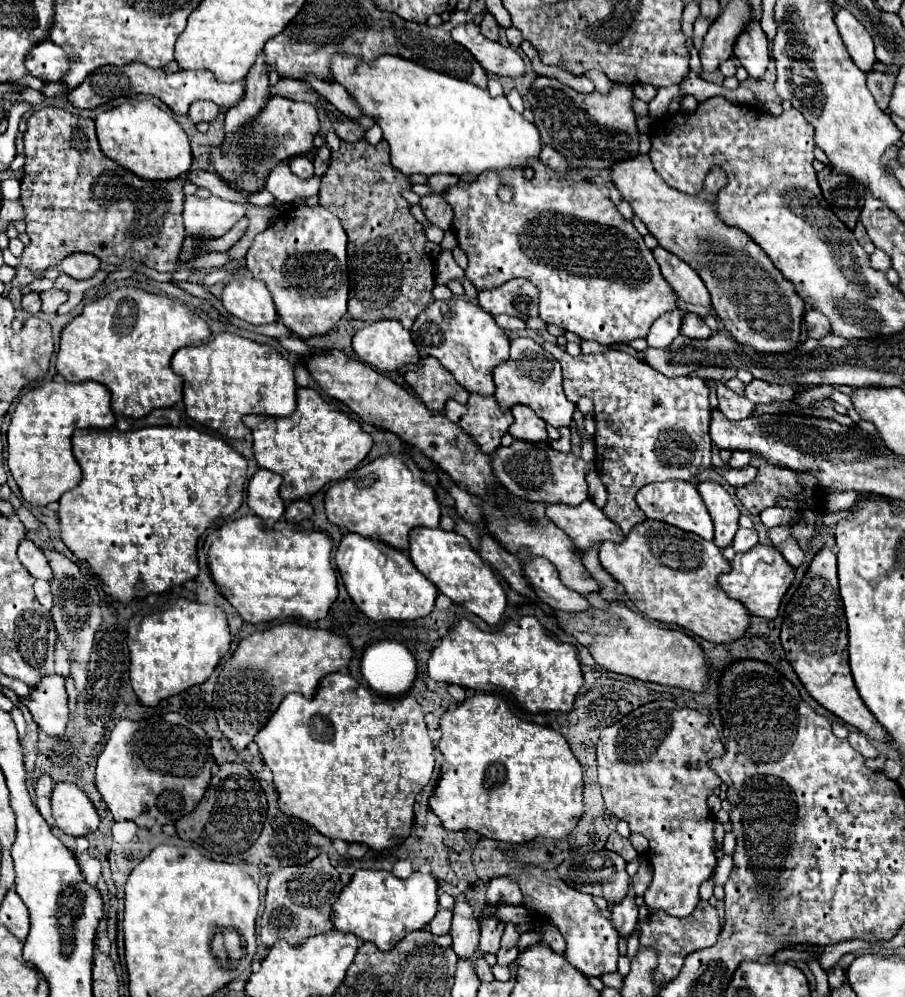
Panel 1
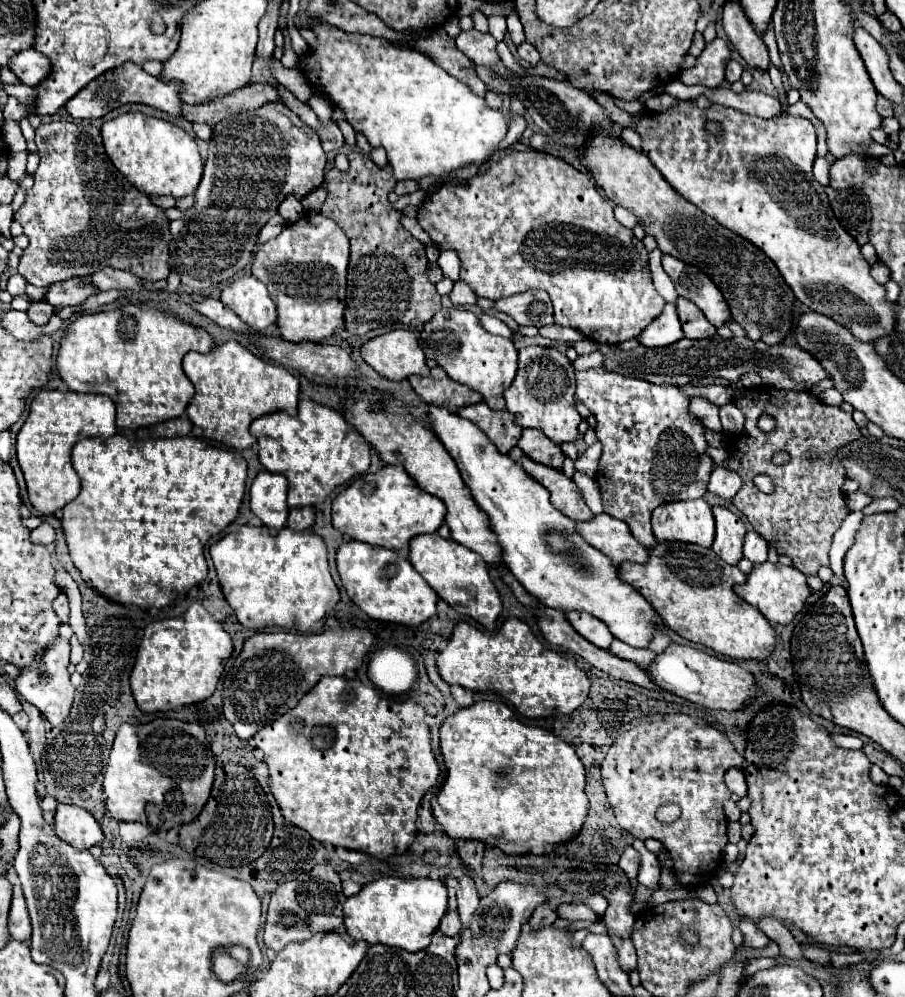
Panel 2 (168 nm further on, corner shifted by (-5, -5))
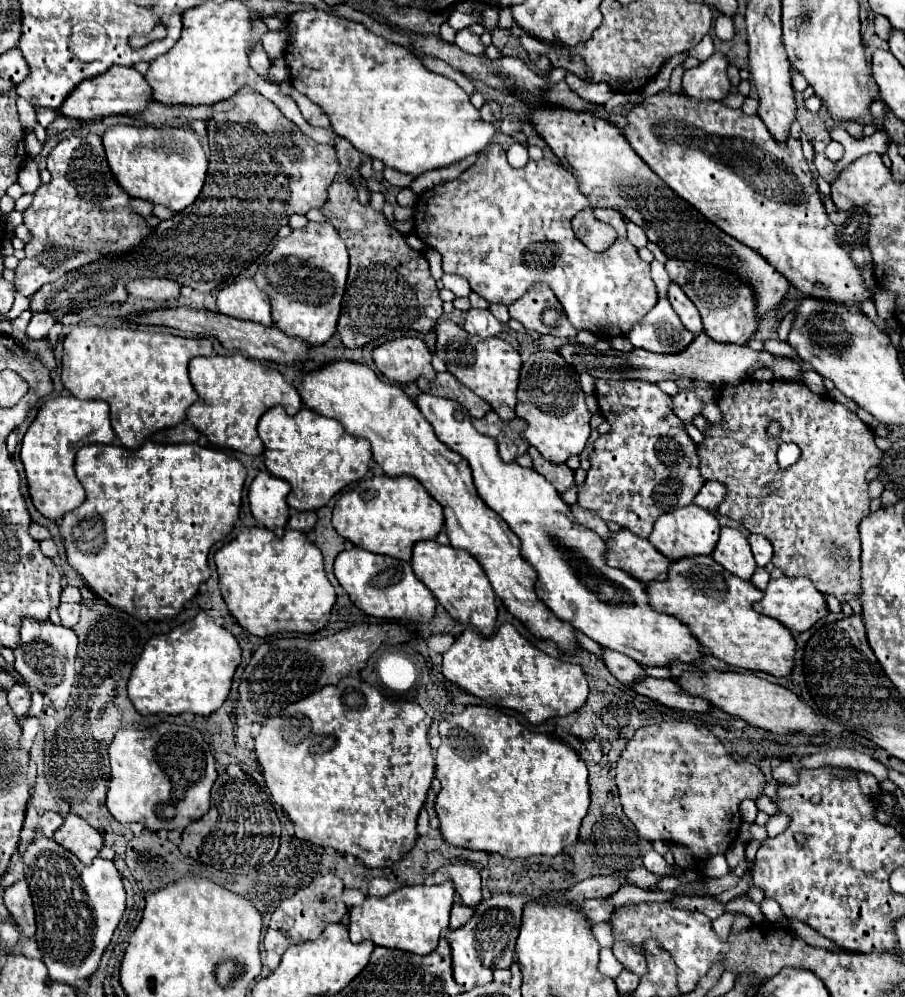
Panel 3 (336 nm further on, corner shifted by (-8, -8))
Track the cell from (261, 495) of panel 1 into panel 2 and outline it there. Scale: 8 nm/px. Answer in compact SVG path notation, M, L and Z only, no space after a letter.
M259 472L249 490L251 510L261 522L269 528L279 532L285 528L289 506L287 506L287 478L283 474L273 472Z

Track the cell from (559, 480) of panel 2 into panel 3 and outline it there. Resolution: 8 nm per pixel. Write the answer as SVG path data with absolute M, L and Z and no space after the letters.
M574 505L574 507L572 507L572 515L576 517L576 521L578 521L580 525L584 525L584 527L592 529L594 533L598 533L604 541L606 541L608 537L612 537L612 531L606 527L606 523L604 523L596 513L592 513L592 511L588 511L588 509L582 509L580 505Z

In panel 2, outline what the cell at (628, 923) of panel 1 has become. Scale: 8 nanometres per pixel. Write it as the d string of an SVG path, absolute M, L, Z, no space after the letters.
M613 936L613 944L619 950L619 962L625 972L631 972L637 966L637 956L635 956L635 946L631 938L617 938Z

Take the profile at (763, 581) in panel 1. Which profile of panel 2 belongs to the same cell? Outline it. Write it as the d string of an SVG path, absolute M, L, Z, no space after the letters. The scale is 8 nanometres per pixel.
M761 562L755 564L747 574L745 584L737 584L735 592L739 598L755 606L771 624L789 624L797 612L801 612L811 588L805 582L805 576L795 566L783 566L779 562Z

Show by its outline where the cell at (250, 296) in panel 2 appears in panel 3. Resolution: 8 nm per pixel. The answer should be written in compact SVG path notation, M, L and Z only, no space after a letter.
M242 279L220 289L216 305L218 311L228 317L272 325L270 299L268 295L264 295L264 291L256 287L254 279Z

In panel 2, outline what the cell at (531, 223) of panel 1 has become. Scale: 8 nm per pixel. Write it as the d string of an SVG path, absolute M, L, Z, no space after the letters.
M513 152L505 158L501 158L499 162L489 164L487 172L481 176L473 176L467 180L467 186L441 186L435 194L427 196L425 202L419 208L417 214L419 224L425 228L425 232L433 238L433 242L441 248L441 250L455 250L459 254L461 260L461 278L471 286L471 290L477 296L489 298L489 300L499 300L505 296L512 296L513 294L525 292L528 289L547 290L555 308L555 324L559 326L569 326L579 330L581 334L585 334L585 338L597 342L597 344L621 344L627 340L637 338L637 334L641 334L641 330L645 330L645 326L649 326L649 322L653 322L653 318L657 318L657 314L661 314L661 308L665 308L665 300L663 296L655 290L653 280L651 280L651 272L649 272L649 252L643 246L641 240L635 238L631 228L625 228L623 224L619 224L613 216L613 204L597 190L595 182L575 170L573 166L569 166L567 162L551 156L551 154L541 154L541 152Z

